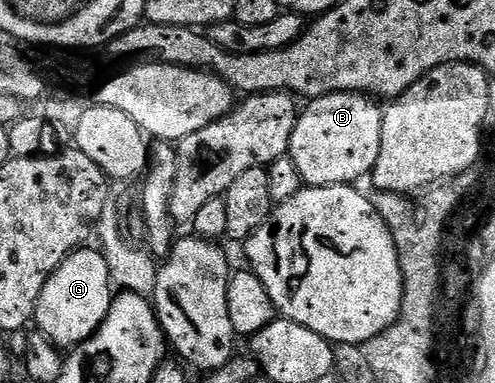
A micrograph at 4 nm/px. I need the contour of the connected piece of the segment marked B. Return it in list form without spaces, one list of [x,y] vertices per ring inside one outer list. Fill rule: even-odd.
[[[333,92],[309,101],[299,111],[296,130],[292,130],[289,157],[300,170],[303,185],[327,188],[337,184],[357,185],[361,176],[369,177],[380,154],[383,109],[379,101],[361,92]]]

